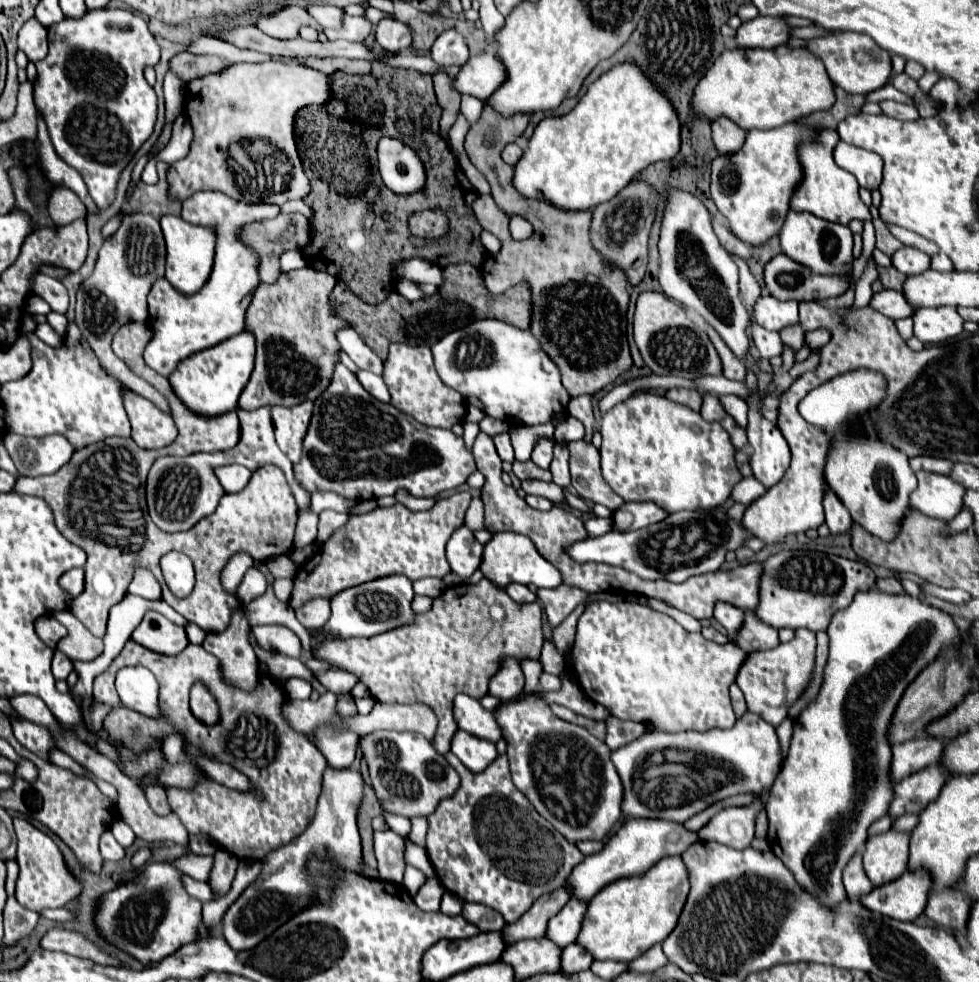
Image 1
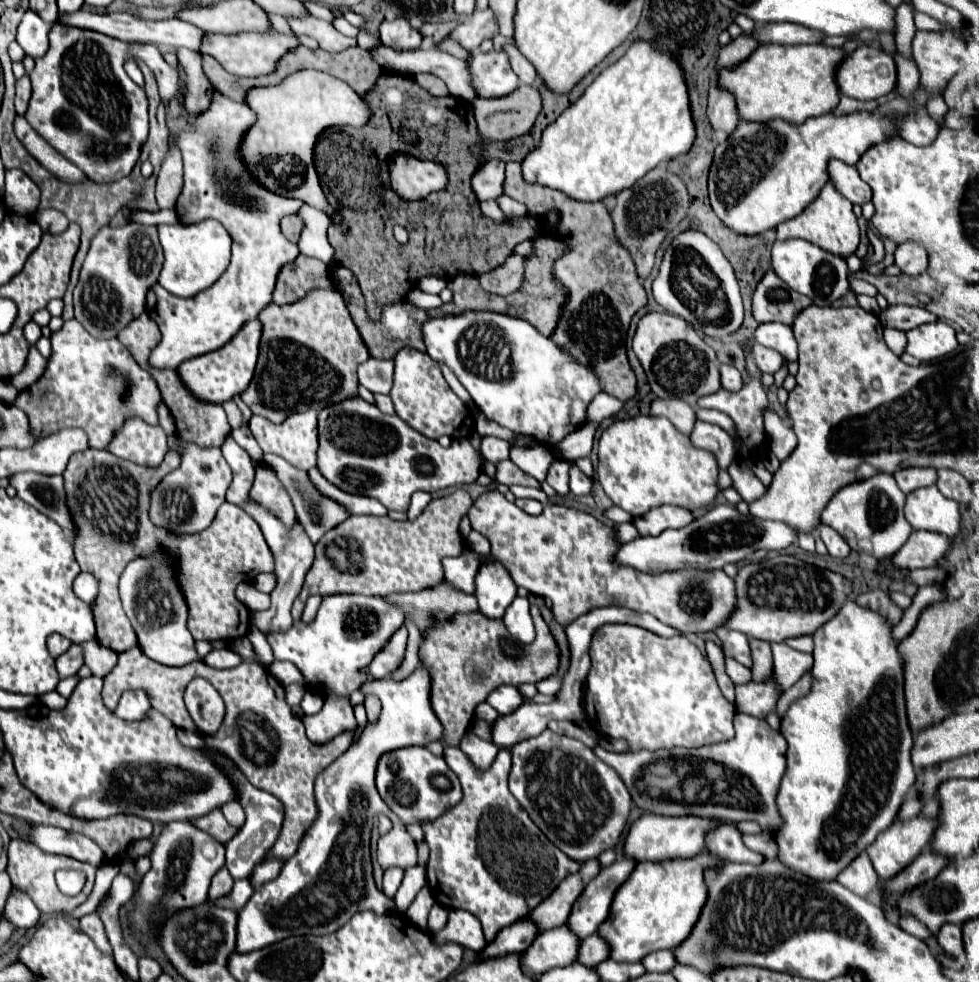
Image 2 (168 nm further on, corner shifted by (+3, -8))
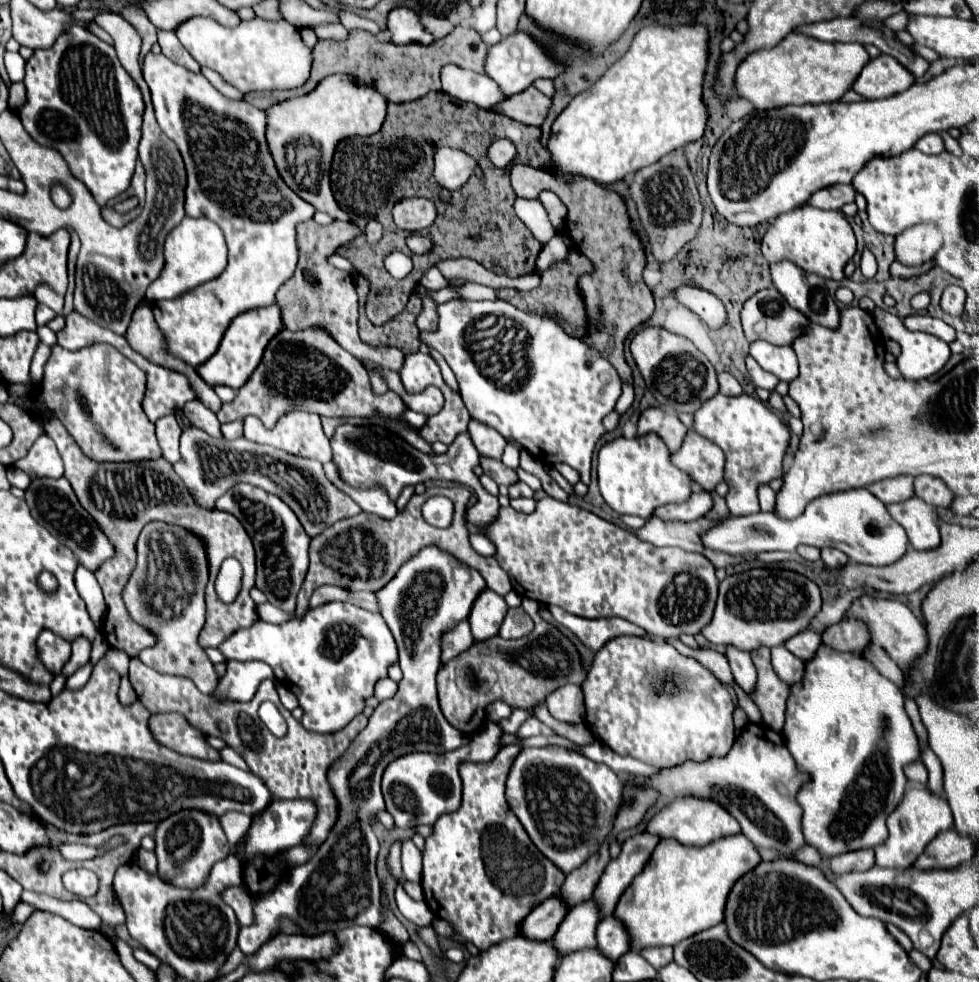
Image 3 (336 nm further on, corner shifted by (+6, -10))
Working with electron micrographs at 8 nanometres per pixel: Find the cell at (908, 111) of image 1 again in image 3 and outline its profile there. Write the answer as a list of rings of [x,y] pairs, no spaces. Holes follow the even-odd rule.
[[[933,132],[931,134],[925,134],[923,138],[919,138],[917,144],[915,144],[915,148],[921,150],[921,152],[925,152],[925,154],[939,154],[939,152],[945,150],[941,136],[939,134],[933,134]]]

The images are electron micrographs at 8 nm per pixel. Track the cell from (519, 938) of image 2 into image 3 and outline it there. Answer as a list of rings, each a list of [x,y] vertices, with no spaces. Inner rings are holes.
[[[551,896],[521,922],[519,936],[529,940],[551,940],[565,914],[565,904],[561,904],[557,896]]]

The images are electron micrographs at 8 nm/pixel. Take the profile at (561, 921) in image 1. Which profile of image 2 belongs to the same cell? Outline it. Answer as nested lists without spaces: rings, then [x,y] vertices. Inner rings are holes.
[[[624,856],[614,860],[614,864],[600,870],[600,874],[586,886],[582,896],[576,900],[568,924],[582,940],[594,934],[600,928],[600,922],[608,918],[608,910],[620,882],[628,880],[636,864],[638,862],[632,862]]]

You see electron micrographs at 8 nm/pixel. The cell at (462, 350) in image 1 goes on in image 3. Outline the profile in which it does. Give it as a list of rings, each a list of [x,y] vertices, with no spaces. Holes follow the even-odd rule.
[[[449,300],[437,306],[437,314],[437,330],[421,330],[419,340],[447,360],[469,414],[495,428],[501,436],[521,442],[541,464],[569,464],[579,472],[581,482],[589,484],[593,448],[605,432],[601,420],[621,396],[617,370],[583,340],[567,336],[553,318],[527,314],[505,300]]]

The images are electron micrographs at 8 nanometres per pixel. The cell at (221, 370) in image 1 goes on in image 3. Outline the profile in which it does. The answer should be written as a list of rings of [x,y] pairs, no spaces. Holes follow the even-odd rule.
[[[277,304],[269,306],[269,308],[259,308],[253,312],[245,312],[241,316],[237,316],[229,330],[223,336],[223,342],[219,346],[219,350],[215,352],[215,356],[211,356],[207,362],[203,362],[197,368],[197,374],[213,388],[213,386],[229,386],[239,390],[249,376],[253,374],[253,370],[257,368],[257,364],[261,362],[265,344],[283,328],[281,322],[281,312],[277,308]]]

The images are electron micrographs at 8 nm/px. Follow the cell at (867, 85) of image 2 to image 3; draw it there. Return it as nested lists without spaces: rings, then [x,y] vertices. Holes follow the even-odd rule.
[[[879,54],[877,58],[871,58],[863,66],[859,78],[853,82],[853,90],[863,98],[875,100],[875,98],[889,98],[893,94],[899,94],[907,90],[913,82],[915,76],[907,72],[897,60]]]

